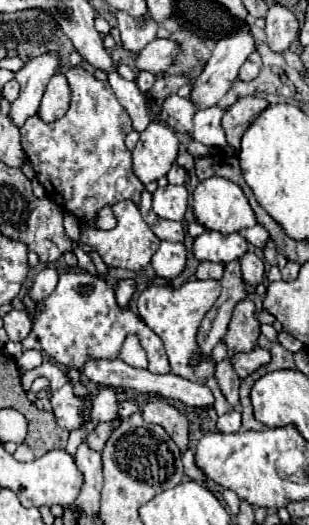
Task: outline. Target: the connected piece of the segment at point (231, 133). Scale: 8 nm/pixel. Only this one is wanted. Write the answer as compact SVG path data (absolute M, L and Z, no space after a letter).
M245 96L245 98L239 98L231 108L227 108L227 112L223 116L223 128L225 128L227 140L231 142L231 146L235 146L235 148L241 146L241 136L259 118L259 114L267 106L269 106L269 102L263 98Z

